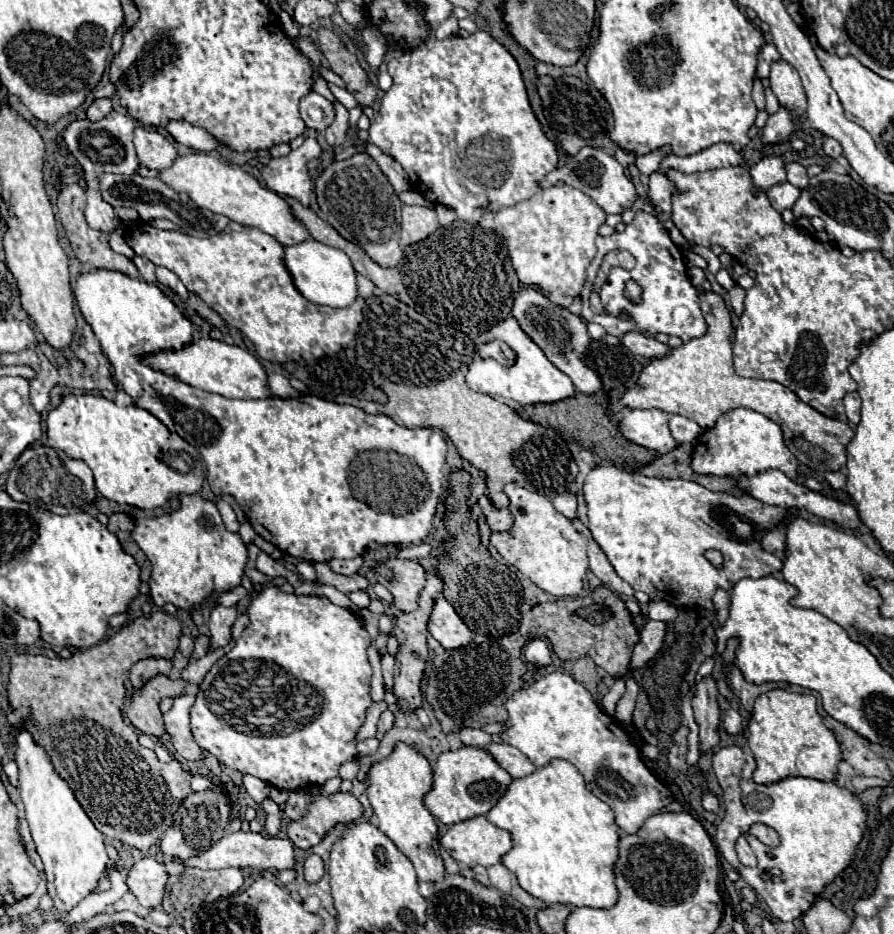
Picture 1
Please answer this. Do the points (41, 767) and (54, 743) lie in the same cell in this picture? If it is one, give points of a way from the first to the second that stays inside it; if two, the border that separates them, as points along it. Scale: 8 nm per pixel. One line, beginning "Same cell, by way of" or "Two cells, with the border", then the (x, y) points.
Two cells, with the border (12, 747), (16, 735), (20, 731), (27, 729), (32, 734), (33, 740), (41, 748), (45, 749), (57, 774), (65, 780), (73, 792)

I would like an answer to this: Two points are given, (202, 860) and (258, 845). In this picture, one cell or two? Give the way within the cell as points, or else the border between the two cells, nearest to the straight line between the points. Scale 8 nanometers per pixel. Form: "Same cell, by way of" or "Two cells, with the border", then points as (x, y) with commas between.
Same cell, by way of (249, 840)

